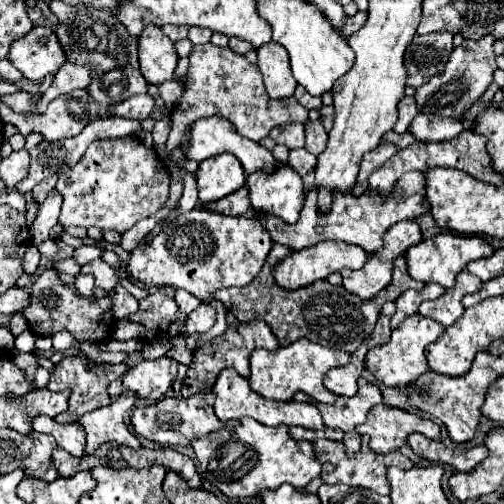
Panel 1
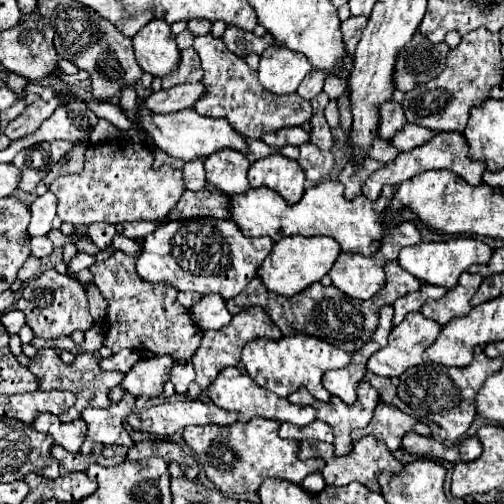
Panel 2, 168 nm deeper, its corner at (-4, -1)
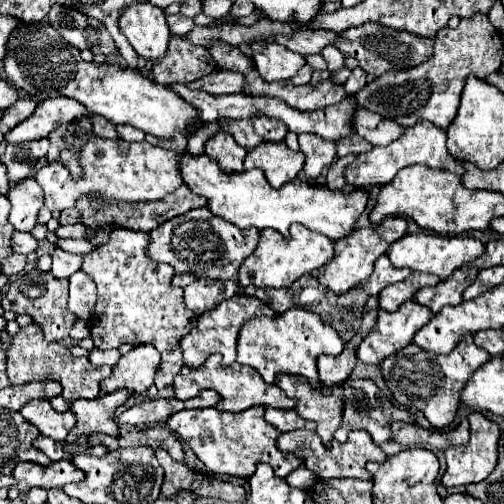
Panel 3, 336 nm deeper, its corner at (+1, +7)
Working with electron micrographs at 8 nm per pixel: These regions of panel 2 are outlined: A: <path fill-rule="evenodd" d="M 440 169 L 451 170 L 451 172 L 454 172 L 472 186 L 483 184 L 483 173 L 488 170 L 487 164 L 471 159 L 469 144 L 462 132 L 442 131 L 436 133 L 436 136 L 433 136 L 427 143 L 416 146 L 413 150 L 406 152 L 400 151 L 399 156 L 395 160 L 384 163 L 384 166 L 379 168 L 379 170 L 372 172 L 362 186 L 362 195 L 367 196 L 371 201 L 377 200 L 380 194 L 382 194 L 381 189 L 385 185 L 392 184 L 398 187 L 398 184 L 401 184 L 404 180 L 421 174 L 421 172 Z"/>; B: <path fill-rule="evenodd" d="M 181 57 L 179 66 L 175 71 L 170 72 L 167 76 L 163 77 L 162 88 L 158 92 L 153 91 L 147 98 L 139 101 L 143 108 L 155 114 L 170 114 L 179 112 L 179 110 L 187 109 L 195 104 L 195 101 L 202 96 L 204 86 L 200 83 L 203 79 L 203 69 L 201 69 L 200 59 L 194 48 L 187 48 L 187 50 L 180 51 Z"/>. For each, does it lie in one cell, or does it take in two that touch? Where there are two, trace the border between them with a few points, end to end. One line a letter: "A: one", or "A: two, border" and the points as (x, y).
A: one
B: two, border (199, 82), (179, 83), (163, 89)

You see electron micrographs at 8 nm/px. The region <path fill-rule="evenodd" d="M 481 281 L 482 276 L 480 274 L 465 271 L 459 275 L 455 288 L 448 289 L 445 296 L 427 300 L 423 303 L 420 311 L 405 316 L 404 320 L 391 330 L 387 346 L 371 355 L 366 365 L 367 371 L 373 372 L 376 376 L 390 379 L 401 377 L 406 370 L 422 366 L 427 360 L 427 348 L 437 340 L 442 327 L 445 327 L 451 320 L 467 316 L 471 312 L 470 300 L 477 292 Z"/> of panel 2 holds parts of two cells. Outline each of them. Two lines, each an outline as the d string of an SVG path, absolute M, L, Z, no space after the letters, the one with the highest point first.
M463 272L459 275L455 288L448 289L445 296L425 301L420 308L421 314L435 320L441 327L445 327L453 319L467 316L472 310L471 297L477 292L481 281L480 274Z
M415 311L411 315L405 316L404 320L391 330L387 346L371 355L366 365L367 371L390 379L401 377L406 370L422 366L427 360L427 348L437 340L441 329L438 322L426 318L421 311Z

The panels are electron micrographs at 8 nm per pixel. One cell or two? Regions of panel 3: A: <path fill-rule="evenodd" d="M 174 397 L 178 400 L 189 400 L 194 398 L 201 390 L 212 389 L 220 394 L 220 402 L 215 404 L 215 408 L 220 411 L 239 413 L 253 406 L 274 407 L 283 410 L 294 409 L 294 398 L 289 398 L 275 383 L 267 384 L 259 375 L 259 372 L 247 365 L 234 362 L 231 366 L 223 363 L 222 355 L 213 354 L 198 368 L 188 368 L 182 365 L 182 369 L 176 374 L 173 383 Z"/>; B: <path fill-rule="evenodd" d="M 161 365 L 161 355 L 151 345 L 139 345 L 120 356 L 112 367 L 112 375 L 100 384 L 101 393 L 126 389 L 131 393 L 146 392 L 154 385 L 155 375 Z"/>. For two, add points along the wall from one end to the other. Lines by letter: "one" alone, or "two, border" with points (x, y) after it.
A: one
B: one

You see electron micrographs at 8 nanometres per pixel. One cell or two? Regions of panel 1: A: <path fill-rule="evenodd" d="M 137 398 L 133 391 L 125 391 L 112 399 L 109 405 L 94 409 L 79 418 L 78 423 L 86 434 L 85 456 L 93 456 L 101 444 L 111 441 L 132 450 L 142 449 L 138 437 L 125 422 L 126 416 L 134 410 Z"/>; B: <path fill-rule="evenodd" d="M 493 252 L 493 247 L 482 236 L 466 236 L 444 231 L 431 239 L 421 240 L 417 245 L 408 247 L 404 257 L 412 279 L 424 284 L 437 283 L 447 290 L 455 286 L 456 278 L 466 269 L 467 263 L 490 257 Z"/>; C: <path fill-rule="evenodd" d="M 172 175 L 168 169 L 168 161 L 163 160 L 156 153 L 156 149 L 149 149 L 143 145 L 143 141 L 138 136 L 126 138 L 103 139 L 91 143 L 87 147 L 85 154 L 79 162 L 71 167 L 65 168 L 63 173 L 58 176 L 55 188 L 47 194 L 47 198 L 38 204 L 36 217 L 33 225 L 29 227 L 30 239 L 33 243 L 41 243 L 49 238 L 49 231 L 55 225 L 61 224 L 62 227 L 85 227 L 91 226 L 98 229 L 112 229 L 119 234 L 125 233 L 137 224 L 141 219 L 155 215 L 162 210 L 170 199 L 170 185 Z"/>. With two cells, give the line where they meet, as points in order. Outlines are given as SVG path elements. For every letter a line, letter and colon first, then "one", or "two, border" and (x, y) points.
A: one
B: one
C: two, border (54, 188), (62, 199), (59, 207), (58, 223)

